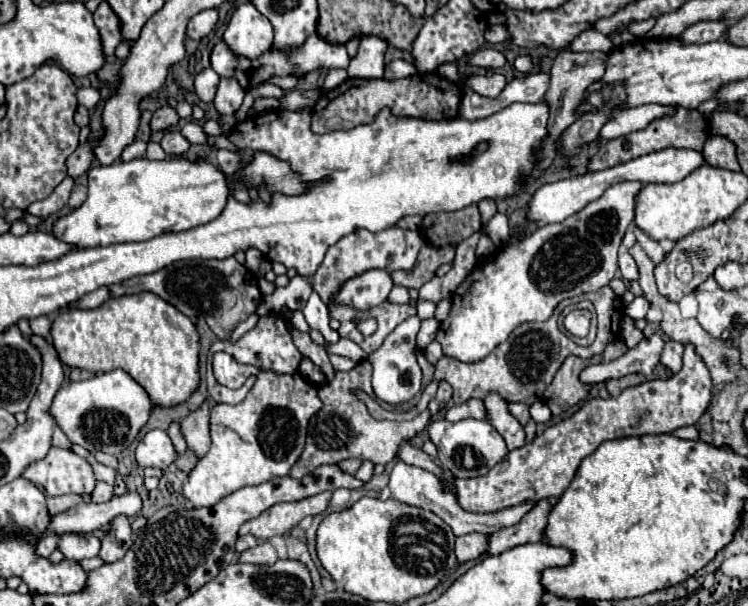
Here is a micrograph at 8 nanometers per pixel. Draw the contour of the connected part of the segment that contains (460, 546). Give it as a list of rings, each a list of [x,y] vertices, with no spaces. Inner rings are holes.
[[[467,533],[467,535],[457,537],[455,555],[457,555],[459,563],[465,563],[465,561],[471,561],[471,559],[485,555],[487,541],[489,541],[489,535],[485,535],[485,533]]]

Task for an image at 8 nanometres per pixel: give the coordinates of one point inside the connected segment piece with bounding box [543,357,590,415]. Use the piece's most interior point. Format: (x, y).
(566, 391)

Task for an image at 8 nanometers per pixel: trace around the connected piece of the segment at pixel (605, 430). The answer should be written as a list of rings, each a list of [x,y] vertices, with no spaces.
[[[693,345],[685,347],[683,353],[683,369],[679,373],[675,373],[673,377],[665,379],[665,381],[647,381],[641,383],[637,387],[629,387],[625,389],[617,399],[609,397],[609,399],[589,399],[585,401],[585,405],[575,411],[569,419],[563,419],[561,423],[547,427],[543,433],[539,433],[535,437],[533,443],[527,443],[519,449],[513,449],[501,463],[497,463],[487,475],[483,477],[475,477],[475,479],[455,479],[455,487],[457,487],[457,501],[463,509],[473,511],[473,513],[493,513],[493,511],[501,511],[513,505],[521,505],[525,501],[539,501],[539,499],[549,499],[549,497],[561,497],[565,493],[565,489],[569,487],[569,483],[573,481],[579,463],[595,453],[595,449],[607,441],[607,439],[621,439],[621,437],[633,437],[633,435],[647,435],[647,433],[673,433],[679,427],[685,425],[695,425],[701,415],[707,411],[711,403],[711,377],[709,371],[705,367],[705,363],[701,361],[701,357],[695,353]]]

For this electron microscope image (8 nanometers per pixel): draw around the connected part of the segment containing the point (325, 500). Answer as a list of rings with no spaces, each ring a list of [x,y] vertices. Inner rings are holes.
[[[323,491],[319,495],[295,501],[295,503],[277,503],[263,511],[259,517],[249,521],[249,531],[261,539],[267,541],[275,535],[289,533],[303,517],[307,515],[319,515],[327,509],[331,499],[331,491]]]

